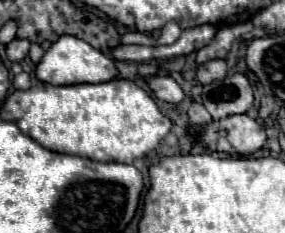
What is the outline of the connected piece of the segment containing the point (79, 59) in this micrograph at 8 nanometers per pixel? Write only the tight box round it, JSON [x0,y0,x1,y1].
[35,35,117,85]

